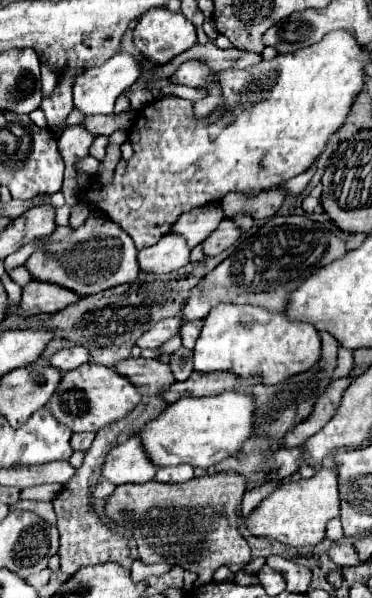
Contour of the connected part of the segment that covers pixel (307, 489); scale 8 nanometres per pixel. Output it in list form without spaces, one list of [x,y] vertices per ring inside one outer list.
[[[318,470],[310,480],[298,480],[278,486],[270,496],[266,496],[244,520],[244,526],[254,536],[276,540],[288,546],[316,546],[326,536],[326,524],[340,516],[338,500],[338,478],[334,470]]]

